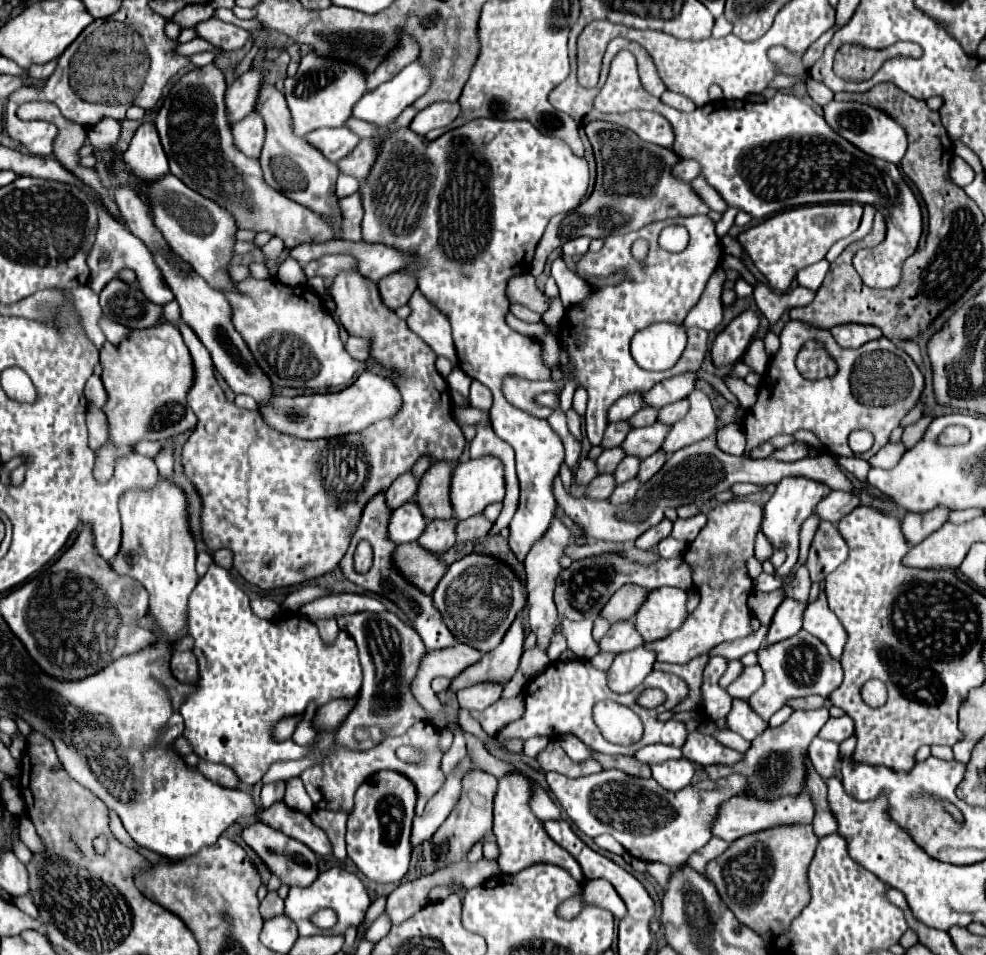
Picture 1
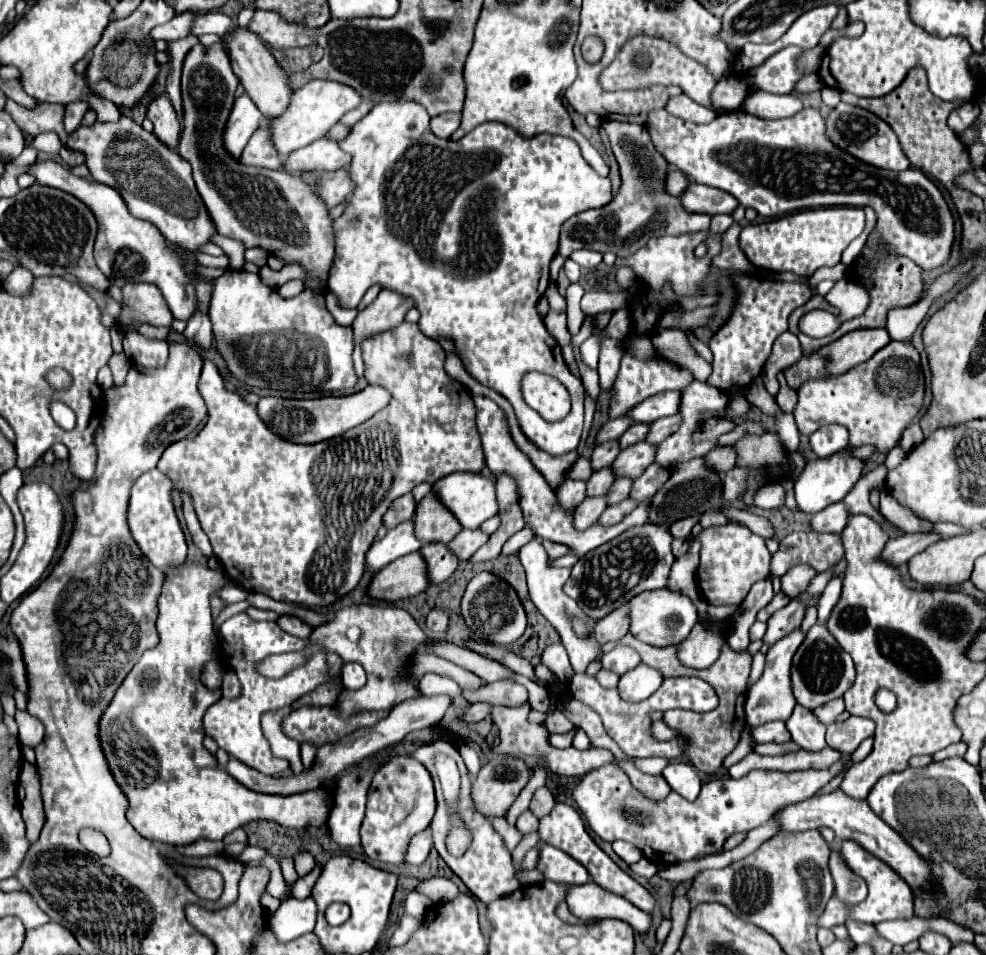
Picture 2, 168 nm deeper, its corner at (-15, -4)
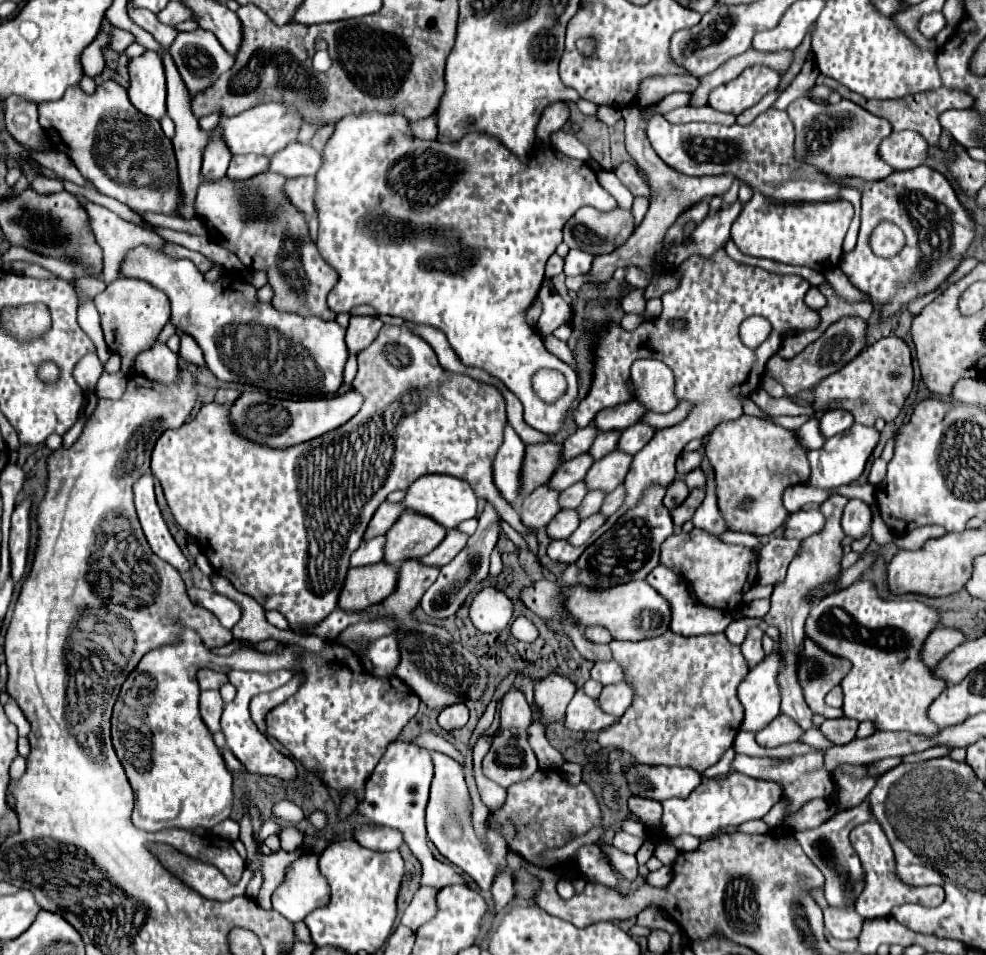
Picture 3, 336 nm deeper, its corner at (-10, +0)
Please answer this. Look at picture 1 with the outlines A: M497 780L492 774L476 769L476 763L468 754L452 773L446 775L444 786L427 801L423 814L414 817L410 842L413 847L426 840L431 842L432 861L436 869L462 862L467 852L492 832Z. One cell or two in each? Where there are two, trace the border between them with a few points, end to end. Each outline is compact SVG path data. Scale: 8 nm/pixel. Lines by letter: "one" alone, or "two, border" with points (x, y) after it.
A: two, border (475, 769), (464, 776), (461, 783), (460, 798), (431, 836), (430, 841)

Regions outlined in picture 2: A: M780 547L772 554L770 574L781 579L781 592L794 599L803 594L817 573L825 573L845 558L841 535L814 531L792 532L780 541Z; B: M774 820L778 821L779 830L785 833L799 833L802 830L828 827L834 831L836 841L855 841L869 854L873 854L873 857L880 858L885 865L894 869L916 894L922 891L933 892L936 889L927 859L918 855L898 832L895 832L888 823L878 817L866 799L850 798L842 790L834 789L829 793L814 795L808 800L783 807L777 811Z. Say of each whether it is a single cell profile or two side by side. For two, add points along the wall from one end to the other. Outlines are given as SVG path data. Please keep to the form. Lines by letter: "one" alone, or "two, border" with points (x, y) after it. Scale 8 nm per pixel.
A: two, border (817, 572), (808, 564), (799, 563), (794, 565), (781, 579)
B: one

